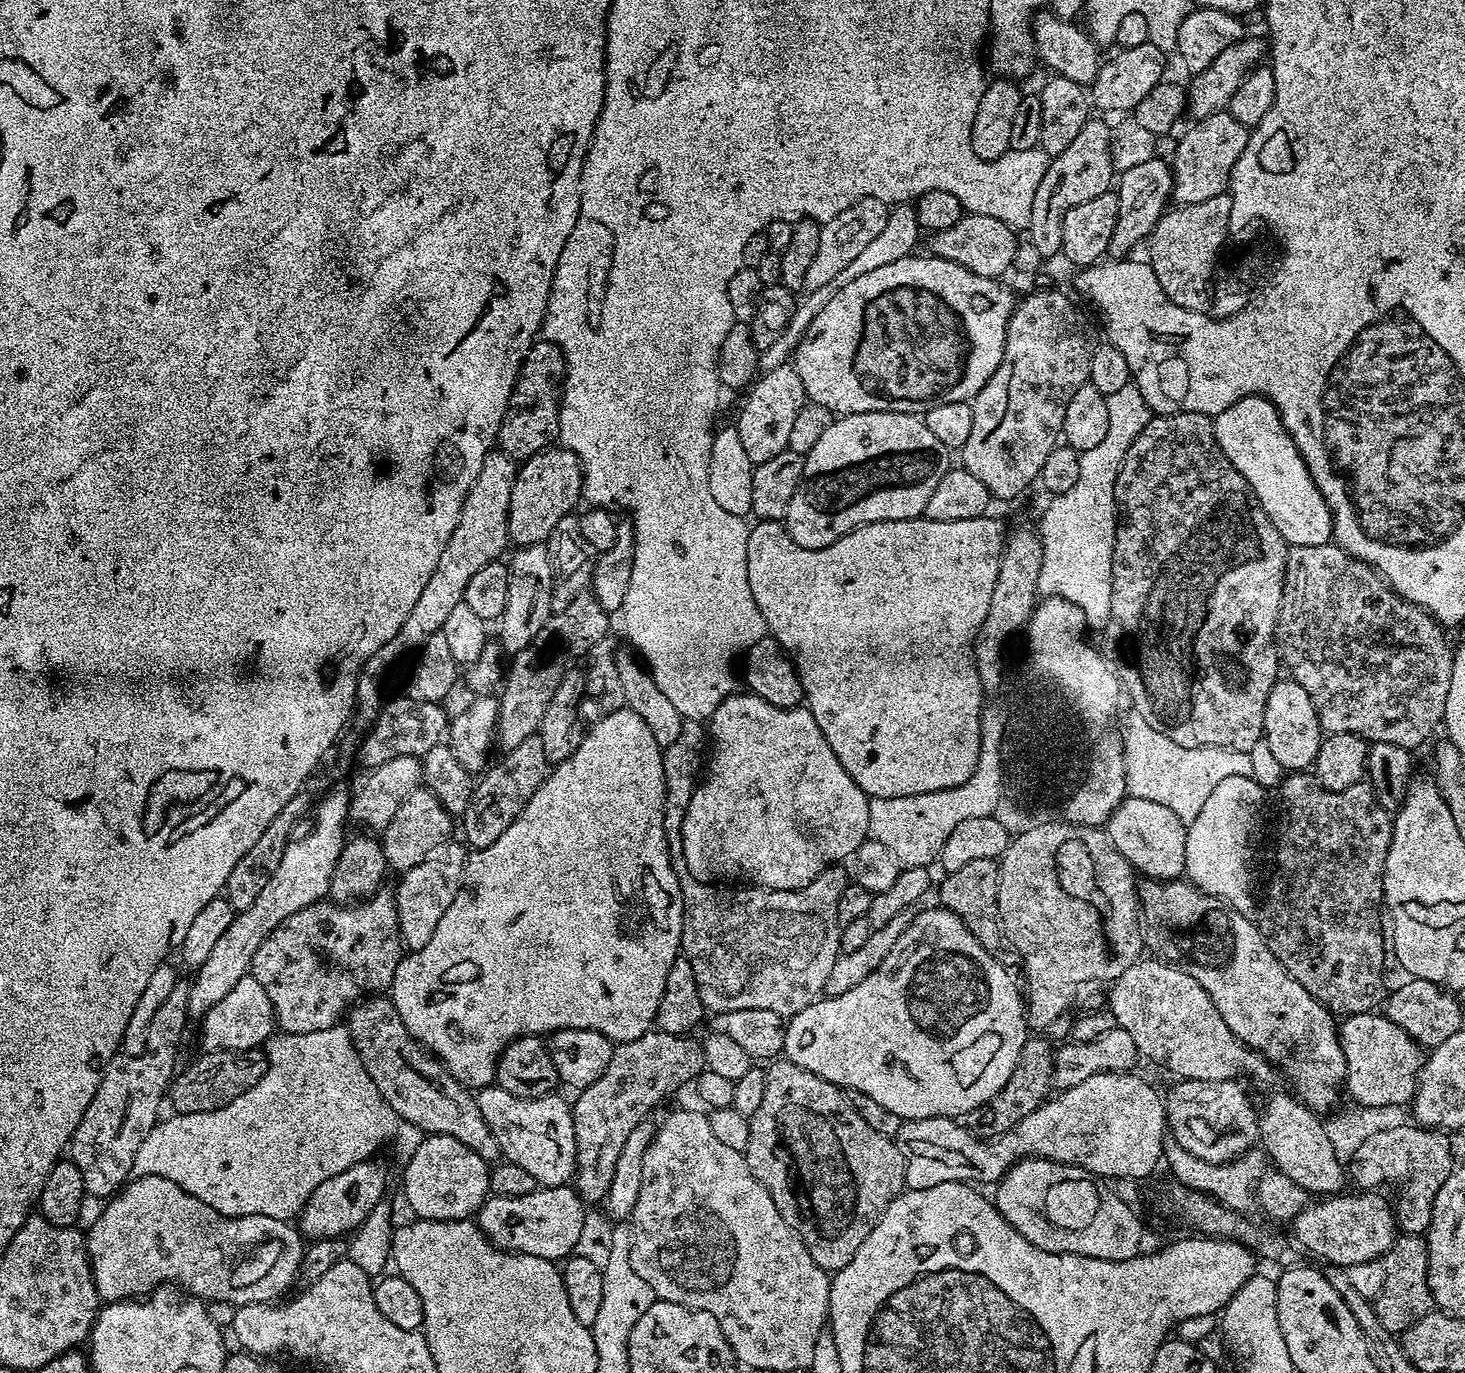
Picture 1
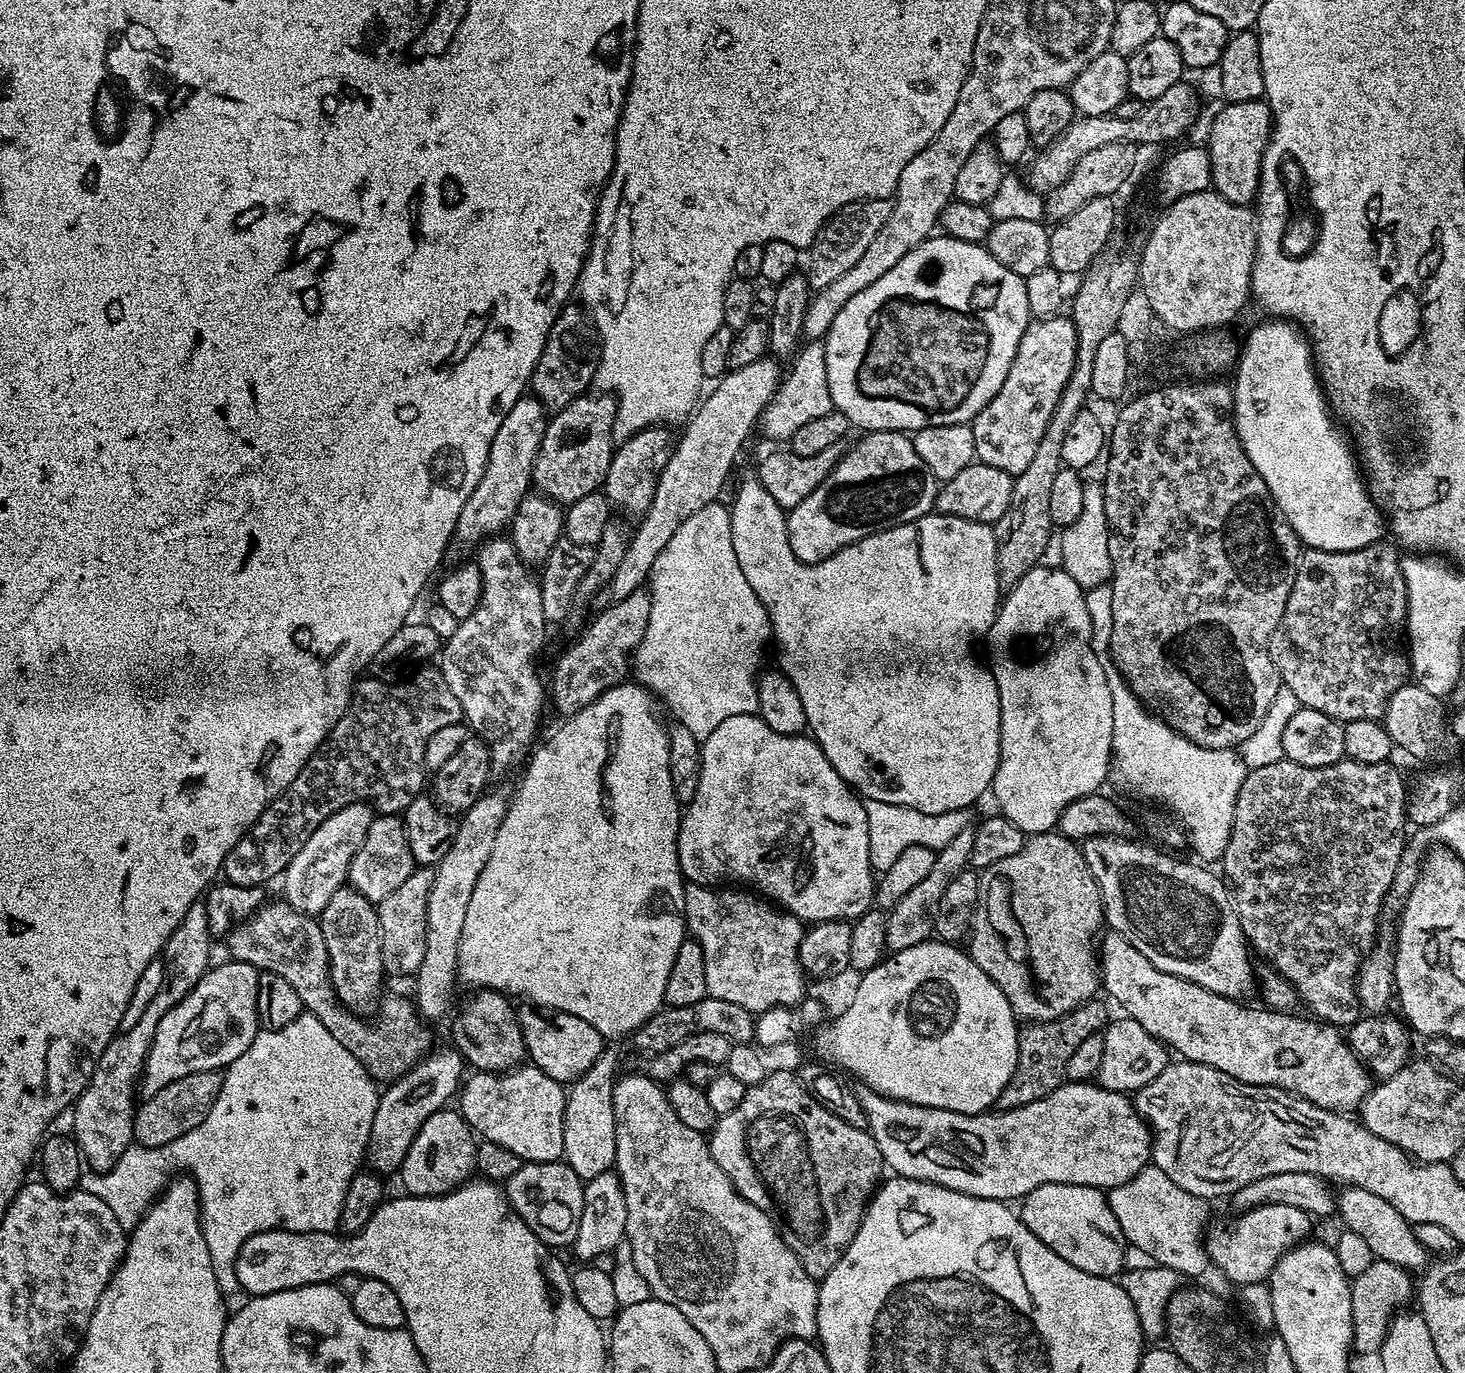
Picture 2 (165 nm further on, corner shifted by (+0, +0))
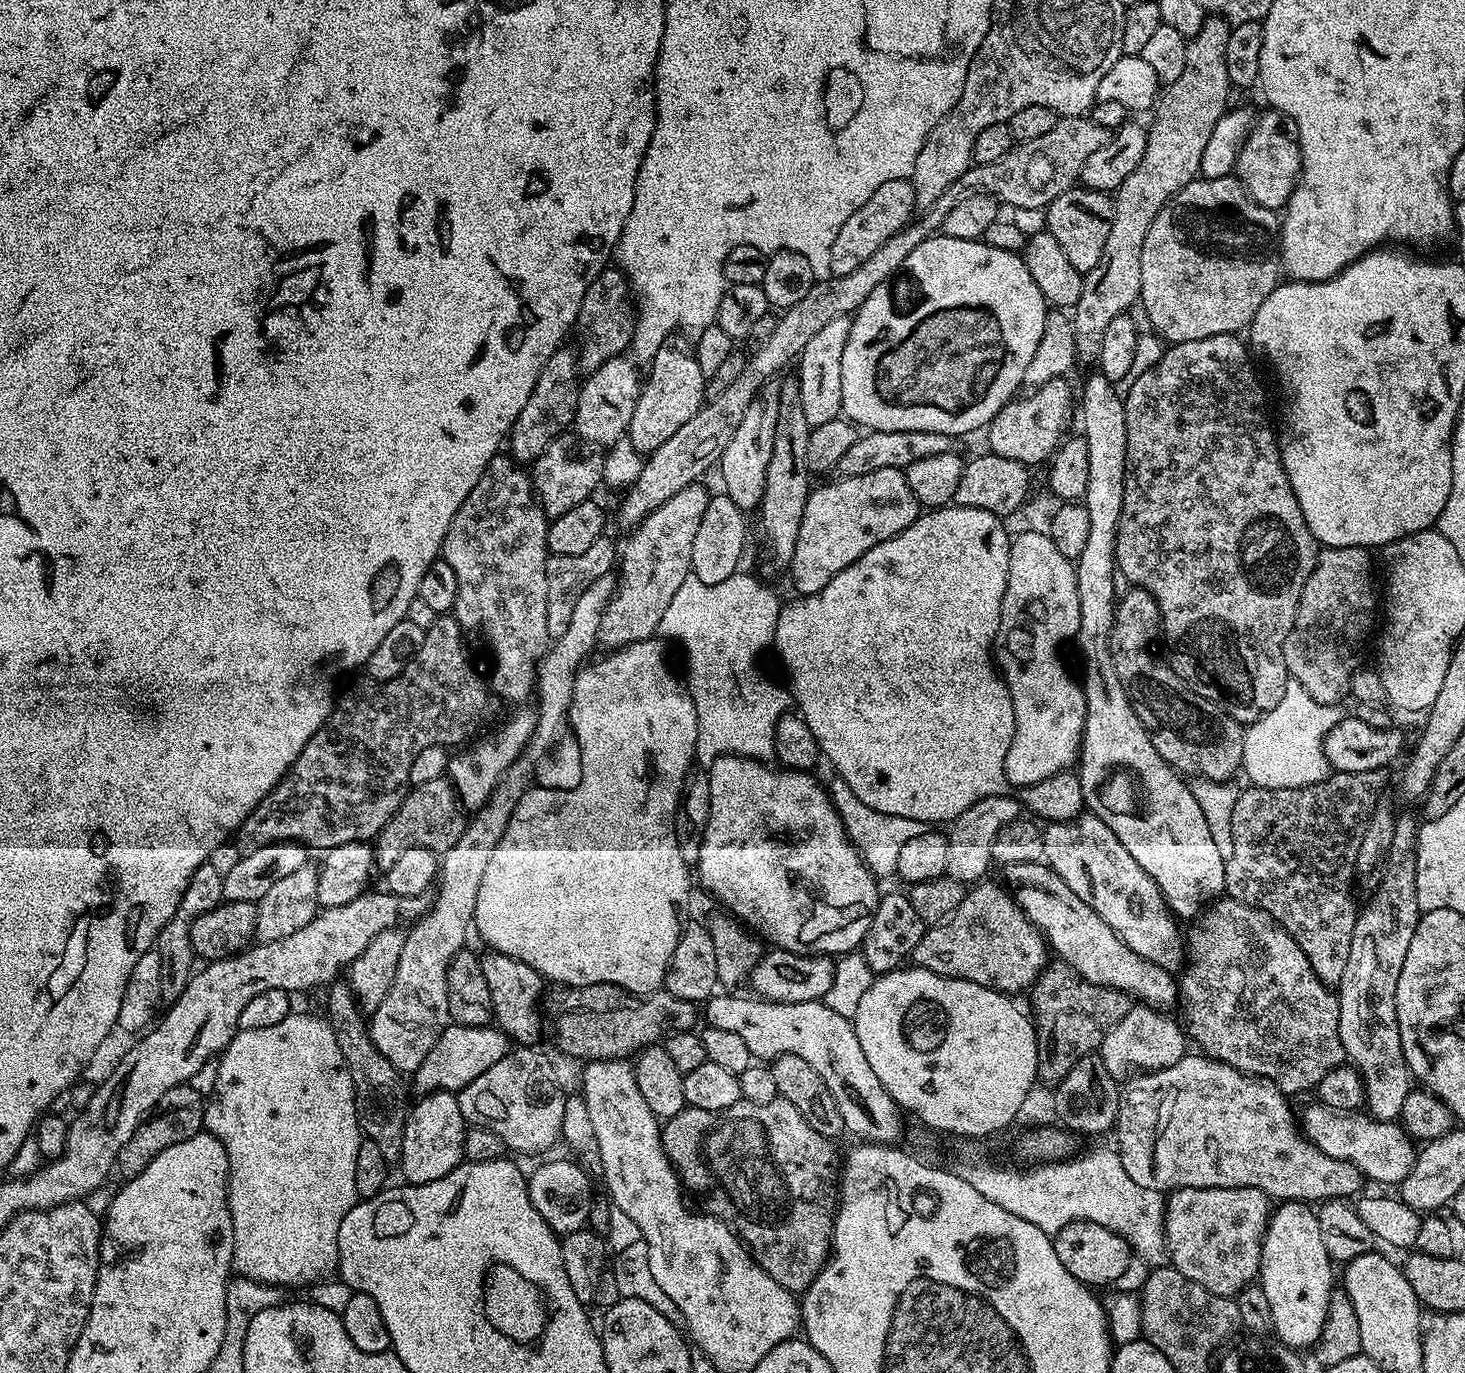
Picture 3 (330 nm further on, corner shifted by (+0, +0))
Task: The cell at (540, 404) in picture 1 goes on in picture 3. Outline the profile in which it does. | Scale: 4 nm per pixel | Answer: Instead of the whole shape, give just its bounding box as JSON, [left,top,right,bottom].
[574,266,636,373]

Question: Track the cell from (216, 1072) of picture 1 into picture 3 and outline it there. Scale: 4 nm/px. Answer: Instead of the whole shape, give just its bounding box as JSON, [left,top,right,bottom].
[115,1083,205,1178]

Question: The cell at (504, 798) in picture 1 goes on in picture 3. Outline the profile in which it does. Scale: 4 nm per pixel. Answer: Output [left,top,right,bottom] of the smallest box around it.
[442,454,550,706]

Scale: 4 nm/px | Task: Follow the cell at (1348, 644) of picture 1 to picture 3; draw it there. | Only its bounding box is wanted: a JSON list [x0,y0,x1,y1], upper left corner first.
[1284,546,1378,704]

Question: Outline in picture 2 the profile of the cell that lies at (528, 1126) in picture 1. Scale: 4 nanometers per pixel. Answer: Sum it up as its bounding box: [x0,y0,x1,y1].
[458,1066,565,1164]

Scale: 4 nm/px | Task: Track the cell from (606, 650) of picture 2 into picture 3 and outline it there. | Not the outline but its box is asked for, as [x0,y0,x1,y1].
[598,482,710,650]

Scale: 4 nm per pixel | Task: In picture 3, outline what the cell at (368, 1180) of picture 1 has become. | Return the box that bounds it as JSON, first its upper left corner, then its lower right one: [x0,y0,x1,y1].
[410,1022,510,1093]

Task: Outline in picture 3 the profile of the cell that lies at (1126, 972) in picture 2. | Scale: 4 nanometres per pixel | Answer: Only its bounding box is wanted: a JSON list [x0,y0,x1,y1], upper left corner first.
[1002,863,1177,1010]

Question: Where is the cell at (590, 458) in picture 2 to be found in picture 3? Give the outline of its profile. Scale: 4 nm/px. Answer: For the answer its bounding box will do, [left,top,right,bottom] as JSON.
[574,354,642,446]

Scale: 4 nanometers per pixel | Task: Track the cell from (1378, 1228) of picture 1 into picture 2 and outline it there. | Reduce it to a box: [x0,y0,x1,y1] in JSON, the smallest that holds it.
[1204,1202,1312,1286]

